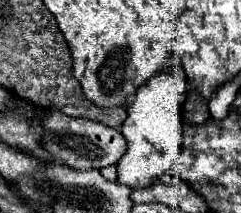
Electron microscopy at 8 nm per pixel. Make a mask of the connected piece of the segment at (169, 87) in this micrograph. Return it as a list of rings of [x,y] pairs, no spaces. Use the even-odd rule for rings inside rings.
[[[162,69],[154,79],[138,87],[128,109],[128,119],[122,125],[126,153],[118,161],[118,183],[142,189],[168,171],[182,149],[182,105],[186,101],[188,79],[182,69]]]

